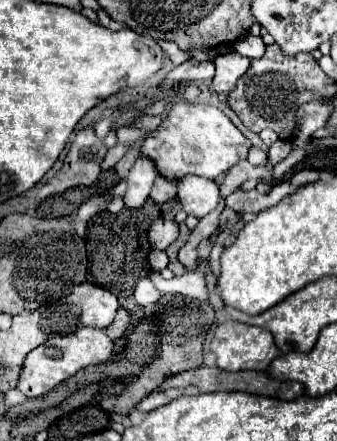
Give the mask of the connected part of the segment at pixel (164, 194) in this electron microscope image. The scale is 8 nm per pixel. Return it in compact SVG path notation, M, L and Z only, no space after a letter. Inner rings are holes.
M158 176L156 182L154 182L154 186L152 186L150 198L152 198L156 204L164 204L164 202L176 198L176 190L178 190L176 182L170 182L170 180Z

